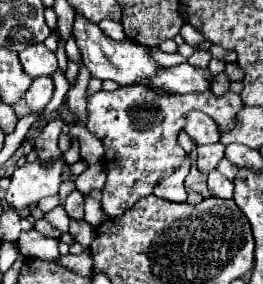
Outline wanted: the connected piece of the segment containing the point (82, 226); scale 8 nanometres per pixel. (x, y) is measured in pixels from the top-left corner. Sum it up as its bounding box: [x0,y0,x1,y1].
[69,220,95,248]

